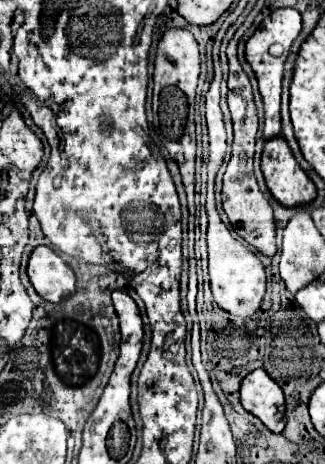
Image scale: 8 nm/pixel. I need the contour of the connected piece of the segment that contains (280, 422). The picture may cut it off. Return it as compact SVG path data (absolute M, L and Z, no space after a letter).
M256 369L244 377L240 387L242 407L256 415L270 431L282 433L286 427L286 405L280 385L264 371Z

